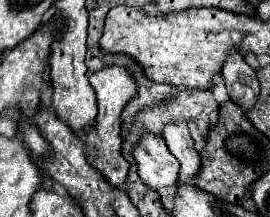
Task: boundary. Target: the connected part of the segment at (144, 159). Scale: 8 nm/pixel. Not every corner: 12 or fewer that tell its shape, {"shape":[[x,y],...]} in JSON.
{"shape":[[146,134],[132,154],[148,188],[176,184],[178,160]]}

